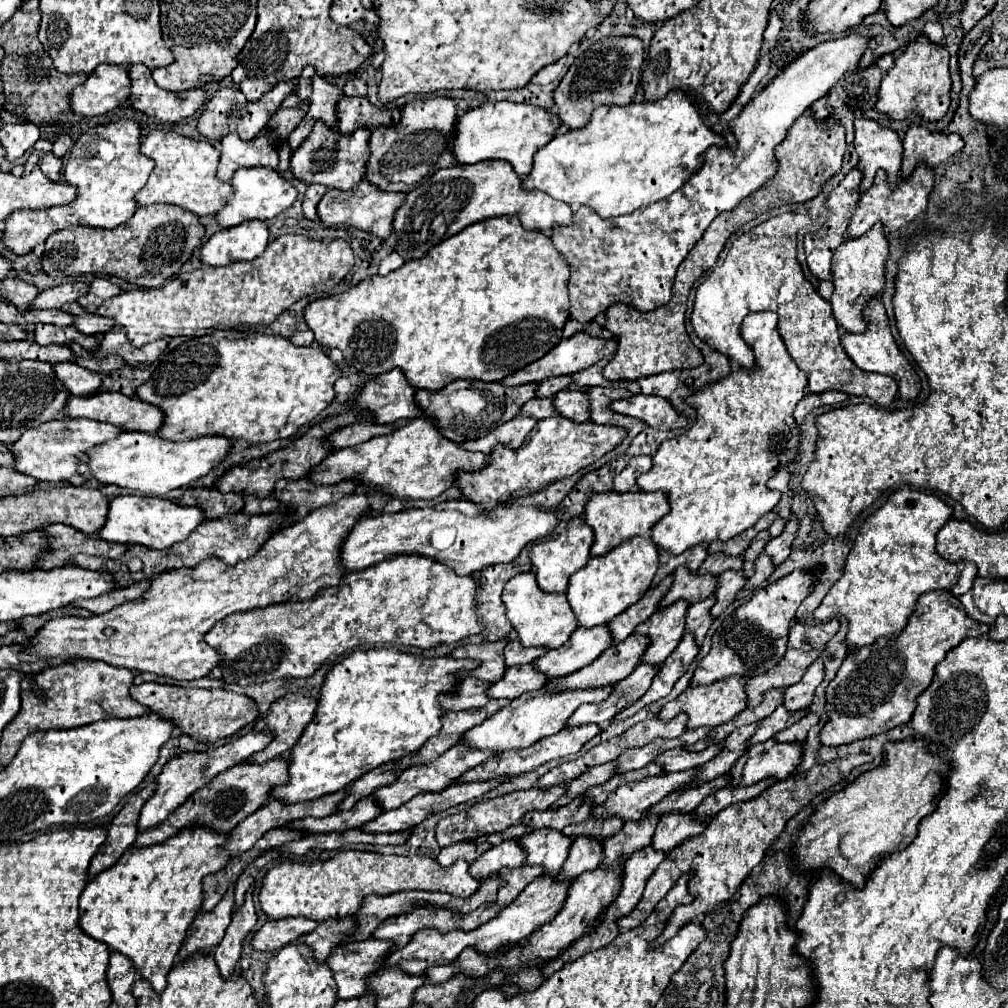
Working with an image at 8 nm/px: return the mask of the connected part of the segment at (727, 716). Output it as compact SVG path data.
M732 676L726 680L718 680L714 684L708 686L688 686L676 700L668 702L666 706L662 706L662 710L658 712L660 720L670 720L678 714L686 714L688 722L686 722L686 730L696 730L700 726L706 728L716 728L728 720L732 720L738 712L742 712L746 708L746 692L744 692L744 678L740 676Z

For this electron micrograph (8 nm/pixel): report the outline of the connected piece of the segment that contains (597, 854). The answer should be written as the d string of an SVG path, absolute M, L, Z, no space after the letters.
M574 840L570 846L570 856L562 866L562 872L554 878L556 882L570 882L578 878L582 872L590 872L598 868L602 862L602 842L600 840Z

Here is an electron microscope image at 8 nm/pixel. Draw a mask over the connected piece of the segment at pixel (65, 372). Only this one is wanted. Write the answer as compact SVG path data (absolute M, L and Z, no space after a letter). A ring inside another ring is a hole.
M60 362L52 368L56 376L62 380L62 384L66 384L68 392L72 392L74 396L92 396L102 386L102 378L98 372L80 368L74 362Z

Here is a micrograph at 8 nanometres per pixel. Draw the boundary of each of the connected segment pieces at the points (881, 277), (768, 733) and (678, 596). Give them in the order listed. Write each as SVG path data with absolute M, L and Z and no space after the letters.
M874 224L866 234L846 240L842 248L834 254L834 294L832 294L832 310L838 326L846 332L864 332L868 322L864 318L864 306L880 298L886 284L886 260L888 260L888 240L882 224Z
M784 706L776 708L768 718L762 720L762 724L760 724L758 730L756 730L756 734L748 740L748 748L750 748L750 746L756 746L756 744L760 744L760 742L770 740L776 732L780 732L780 730L792 726L796 720L798 720L798 716L796 716L796 714L788 714L788 712L784 710Z
M680 566L680 568L676 568L672 586L670 586L668 594L660 600L658 608L670 606L670 604L674 604L678 600L686 600L688 604L696 604L696 602L712 596L714 580L716 580L716 576L710 576L710 574L698 576L698 574L692 574L686 568Z

